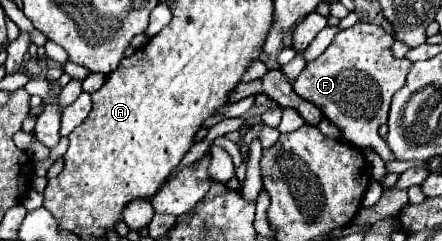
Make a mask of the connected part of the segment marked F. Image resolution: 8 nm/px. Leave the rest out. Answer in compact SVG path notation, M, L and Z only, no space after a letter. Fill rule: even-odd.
M358 22L352 28L338 32L332 44L324 50L324 54L318 56L314 62L308 62L302 74L298 76L298 80L294 82L294 92L300 98L318 106L324 118L328 118L332 124L336 124L342 130L344 142L356 148L370 146L380 154L384 162L388 162L388 146L386 146L386 140L380 138L378 128L388 122L388 110L390 110L392 96L396 90L404 86L406 74L410 72L410 66L412 66L410 60L398 60L392 56L392 44L394 44L392 34L388 34L382 26Z

